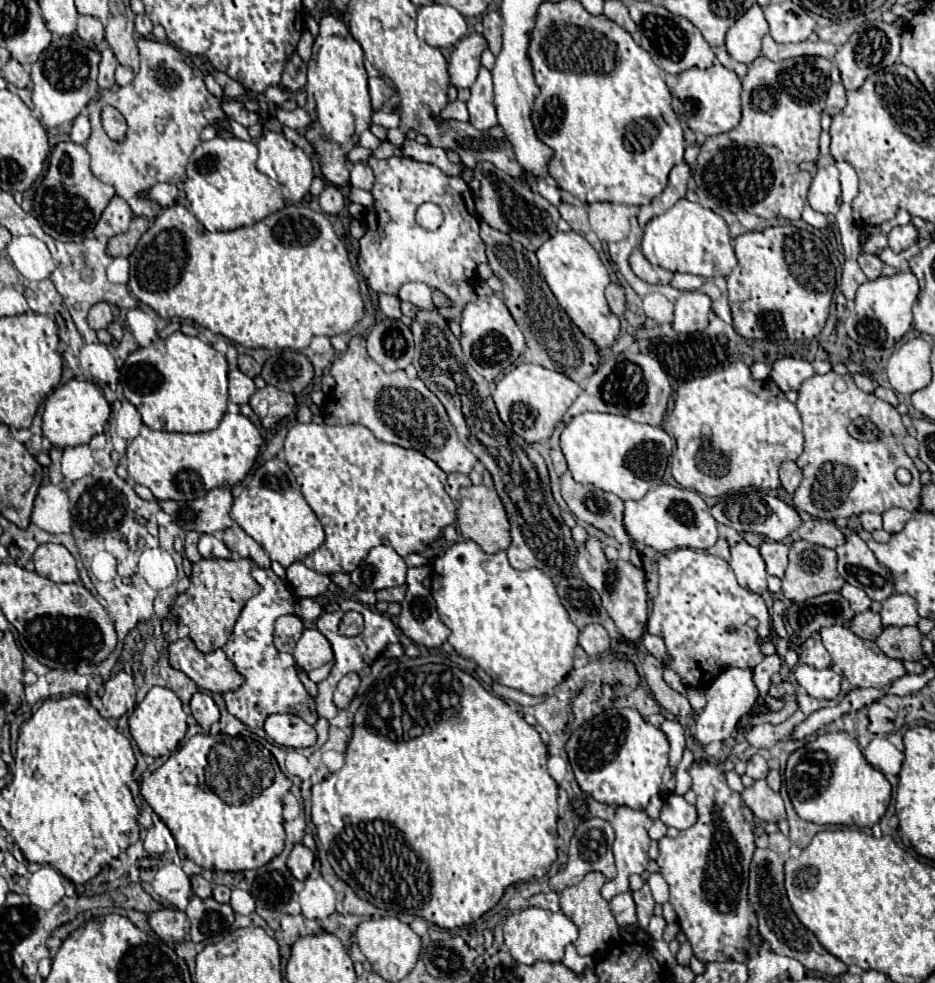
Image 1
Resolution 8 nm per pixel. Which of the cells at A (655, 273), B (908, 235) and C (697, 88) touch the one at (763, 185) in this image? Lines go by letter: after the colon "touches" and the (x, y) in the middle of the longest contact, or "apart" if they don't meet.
A: apart
B: apart
C: touches (740, 117)

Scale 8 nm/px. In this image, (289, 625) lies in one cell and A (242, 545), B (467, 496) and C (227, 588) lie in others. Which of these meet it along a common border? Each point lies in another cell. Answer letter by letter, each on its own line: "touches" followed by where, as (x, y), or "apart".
A: apart
B: apart
C: apart

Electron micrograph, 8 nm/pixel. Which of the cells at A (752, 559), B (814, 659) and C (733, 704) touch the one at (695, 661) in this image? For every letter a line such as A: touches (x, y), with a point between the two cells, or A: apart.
A: touches (738, 581)
B: apart
C: touches (725, 668)

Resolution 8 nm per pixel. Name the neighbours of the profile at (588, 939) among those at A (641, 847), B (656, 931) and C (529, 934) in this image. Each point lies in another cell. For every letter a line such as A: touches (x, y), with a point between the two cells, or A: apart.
A: touches (601, 894)
B: apart
C: touches (572, 922)

